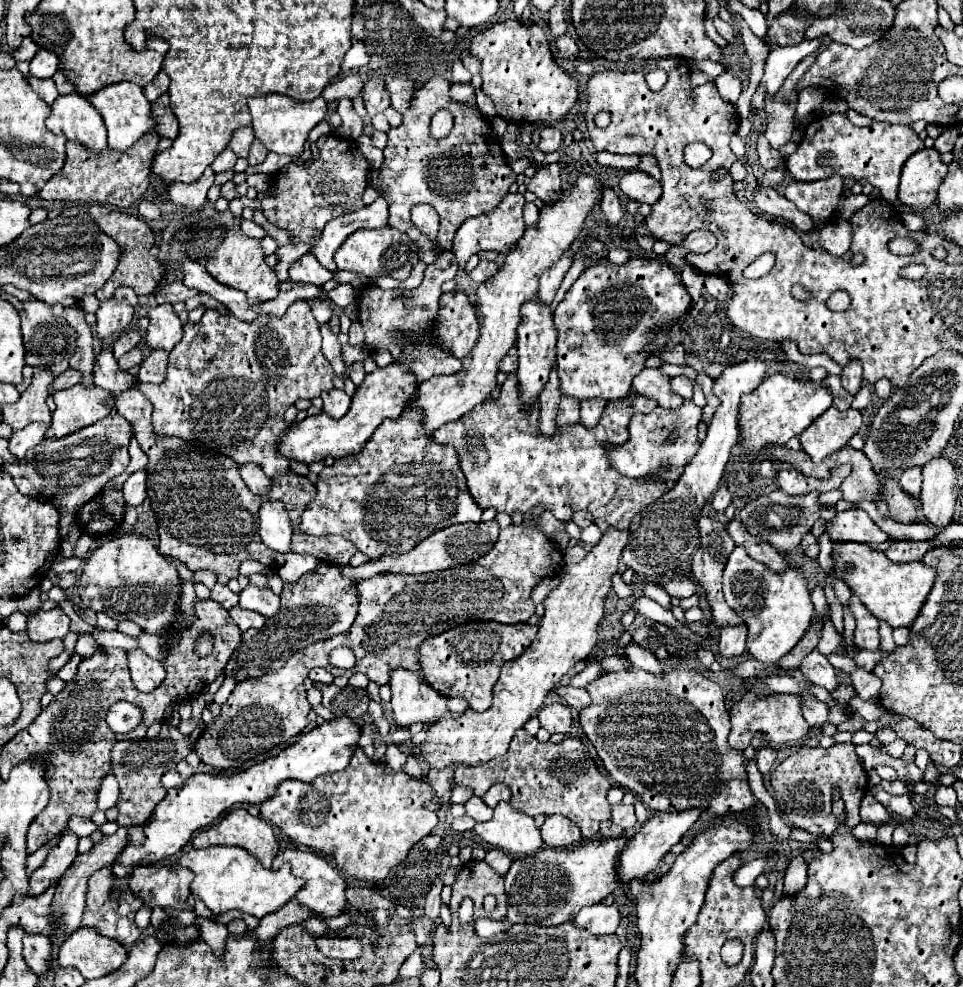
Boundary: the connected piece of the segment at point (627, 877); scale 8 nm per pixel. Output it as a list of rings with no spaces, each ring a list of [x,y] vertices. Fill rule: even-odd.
[[[691,808],[691,810],[683,810],[683,812],[675,812],[675,814],[655,814],[647,824],[643,824],[625,844],[621,858],[619,858],[619,866],[617,866],[617,874],[619,874],[619,882],[621,884],[629,884],[631,880],[637,878],[645,878],[651,870],[657,868],[657,864],[663,860],[663,856],[671,850],[671,846],[675,846],[683,834],[697,822],[701,814],[701,808]]]

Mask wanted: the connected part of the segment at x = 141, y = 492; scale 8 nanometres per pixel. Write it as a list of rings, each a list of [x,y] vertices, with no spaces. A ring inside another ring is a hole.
[[[137,470],[129,476],[129,480],[123,484],[123,496],[125,496],[125,504],[127,506],[139,506],[145,496],[147,496],[147,470]]]

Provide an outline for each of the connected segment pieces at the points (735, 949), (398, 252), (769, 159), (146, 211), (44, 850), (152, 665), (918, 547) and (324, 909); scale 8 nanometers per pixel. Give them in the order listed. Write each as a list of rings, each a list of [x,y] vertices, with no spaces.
[[[727,940],[721,948],[721,958],[729,966],[737,964],[741,960],[741,954],[743,954],[743,944],[739,940]]]
[[[389,226],[375,228],[375,230],[357,230],[335,252],[337,270],[349,270],[349,272],[355,272],[355,274],[363,274],[367,278],[389,274],[397,280],[405,280],[409,276],[411,268],[419,260],[415,242],[411,242],[411,240],[407,242],[407,238],[409,236],[405,236],[403,232],[389,228]]]
[[[763,134],[757,136],[757,154],[759,154],[759,160],[761,160],[761,166],[763,168],[775,168],[775,164],[779,164],[779,152],[775,152]]]
[[[144,200],[138,205],[138,212],[141,218],[147,220],[158,220],[161,217],[161,210],[158,204]]]
[[[60,836],[54,837],[52,840],[50,840],[47,844],[40,847],[36,852],[29,855],[27,858],[27,873],[29,876],[39,867],[43,864],[44,860],[46,859],[48,853],[54,847],[58,841]]]
[[[135,648],[127,652],[129,658],[129,670],[131,670],[131,678],[137,690],[141,692],[151,692],[155,690],[163,678],[165,678],[165,668],[161,666],[159,660],[149,658],[143,650]]]
[[[895,540],[889,544],[885,550],[885,556],[891,562],[915,562],[921,560],[927,550],[931,550],[931,542],[921,540],[921,542],[909,542],[909,540]]]
[[[283,850],[275,856],[273,860],[273,870],[279,870],[283,864],[289,864],[291,868],[291,874],[299,876],[299,878],[305,878],[305,886],[297,892],[297,902],[313,912],[317,912],[319,916],[325,916],[325,918],[331,918],[331,916],[339,916],[345,908],[345,880],[343,876],[339,874],[339,870],[323,856],[317,856],[315,852],[309,852],[309,850]]]

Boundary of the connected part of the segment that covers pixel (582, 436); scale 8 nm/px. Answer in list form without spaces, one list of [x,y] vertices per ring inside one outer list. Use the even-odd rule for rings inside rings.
[[[509,374],[501,386],[499,398],[485,400],[479,408],[475,408],[475,412],[463,416],[457,424],[439,428],[439,432],[433,432],[433,440],[437,444],[449,444],[457,450],[467,488],[483,510],[497,508],[497,512],[527,514],[535,506],[543,506],[553,512],[555,518],[565,522],[571,520],[573,512],[589,510],[601,532],[605,532],[607,526],[623,530],[629,528],[635,514],[667,492],[659,486],[659,482],[649,486],[645,484],[645,478],[619,476],[607,464],[607,442],[619,444],[627,440],[627,424],[631,416],[635,412],[649,412],[655,408],[653,400],[635,392],[631,394],[635,398],[633,402],[623,398],[607,404],[603,420],[599,420],[599,428],[583,428],[581,424],[573,424],[557,428],[553,438],[543,438],[537,428],[537,404],[529,408],[529,414],[523,412],[517,398],[515,374]]]

